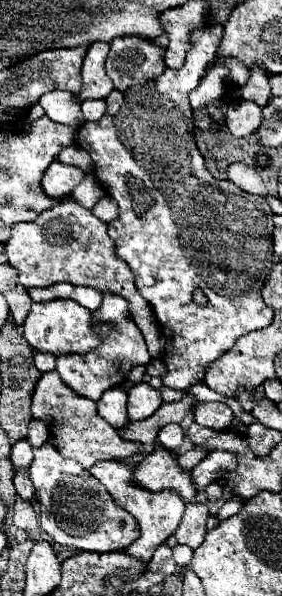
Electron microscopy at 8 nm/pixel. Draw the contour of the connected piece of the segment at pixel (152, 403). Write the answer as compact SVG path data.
M138 382L128 390L128 418L134 420L144 420L152 416L160 406L162 406L162 396L160 390L152 388L148 382Z

